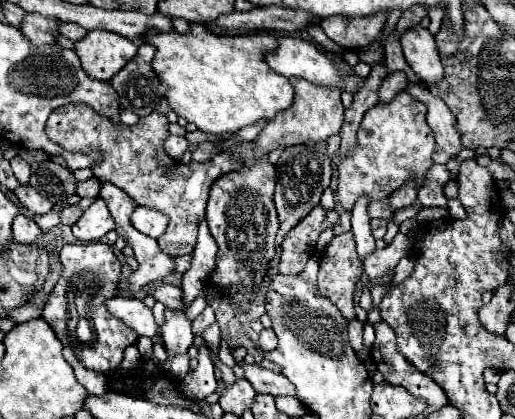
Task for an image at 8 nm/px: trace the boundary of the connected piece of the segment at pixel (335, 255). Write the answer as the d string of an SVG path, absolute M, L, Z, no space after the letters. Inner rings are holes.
M351 232L335 236L331 244L325 248L321 256L319 294L333 300L333 304L341 310L345 320L355 318L353 310L353 292L363 274L363 264L355 250L355 238Z

